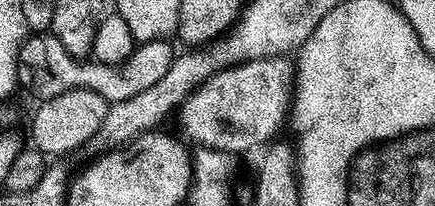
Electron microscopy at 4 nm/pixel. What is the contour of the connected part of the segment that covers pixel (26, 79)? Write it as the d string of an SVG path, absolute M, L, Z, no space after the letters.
M39 31L28 36L19 48L19 61L17 62L17 81L32 93L36 99L46 99L57 95L64 95L70 89L88 89L97 91L108 103L133 99L133 95L153 87L153 83L161 80L161 75L169 71L171 62L175 60L176 50L170 49L170 44L161 41L144 41L136 44L135 49L125 59L125 63L101 63L94 59L80 59L71 57L61 43Z

